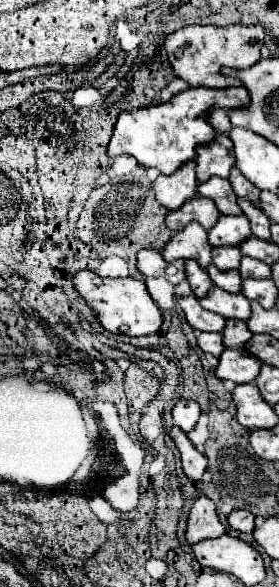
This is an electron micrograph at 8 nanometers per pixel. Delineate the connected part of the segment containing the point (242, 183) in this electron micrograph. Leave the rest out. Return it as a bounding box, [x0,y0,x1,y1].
[228,168,260,206]

